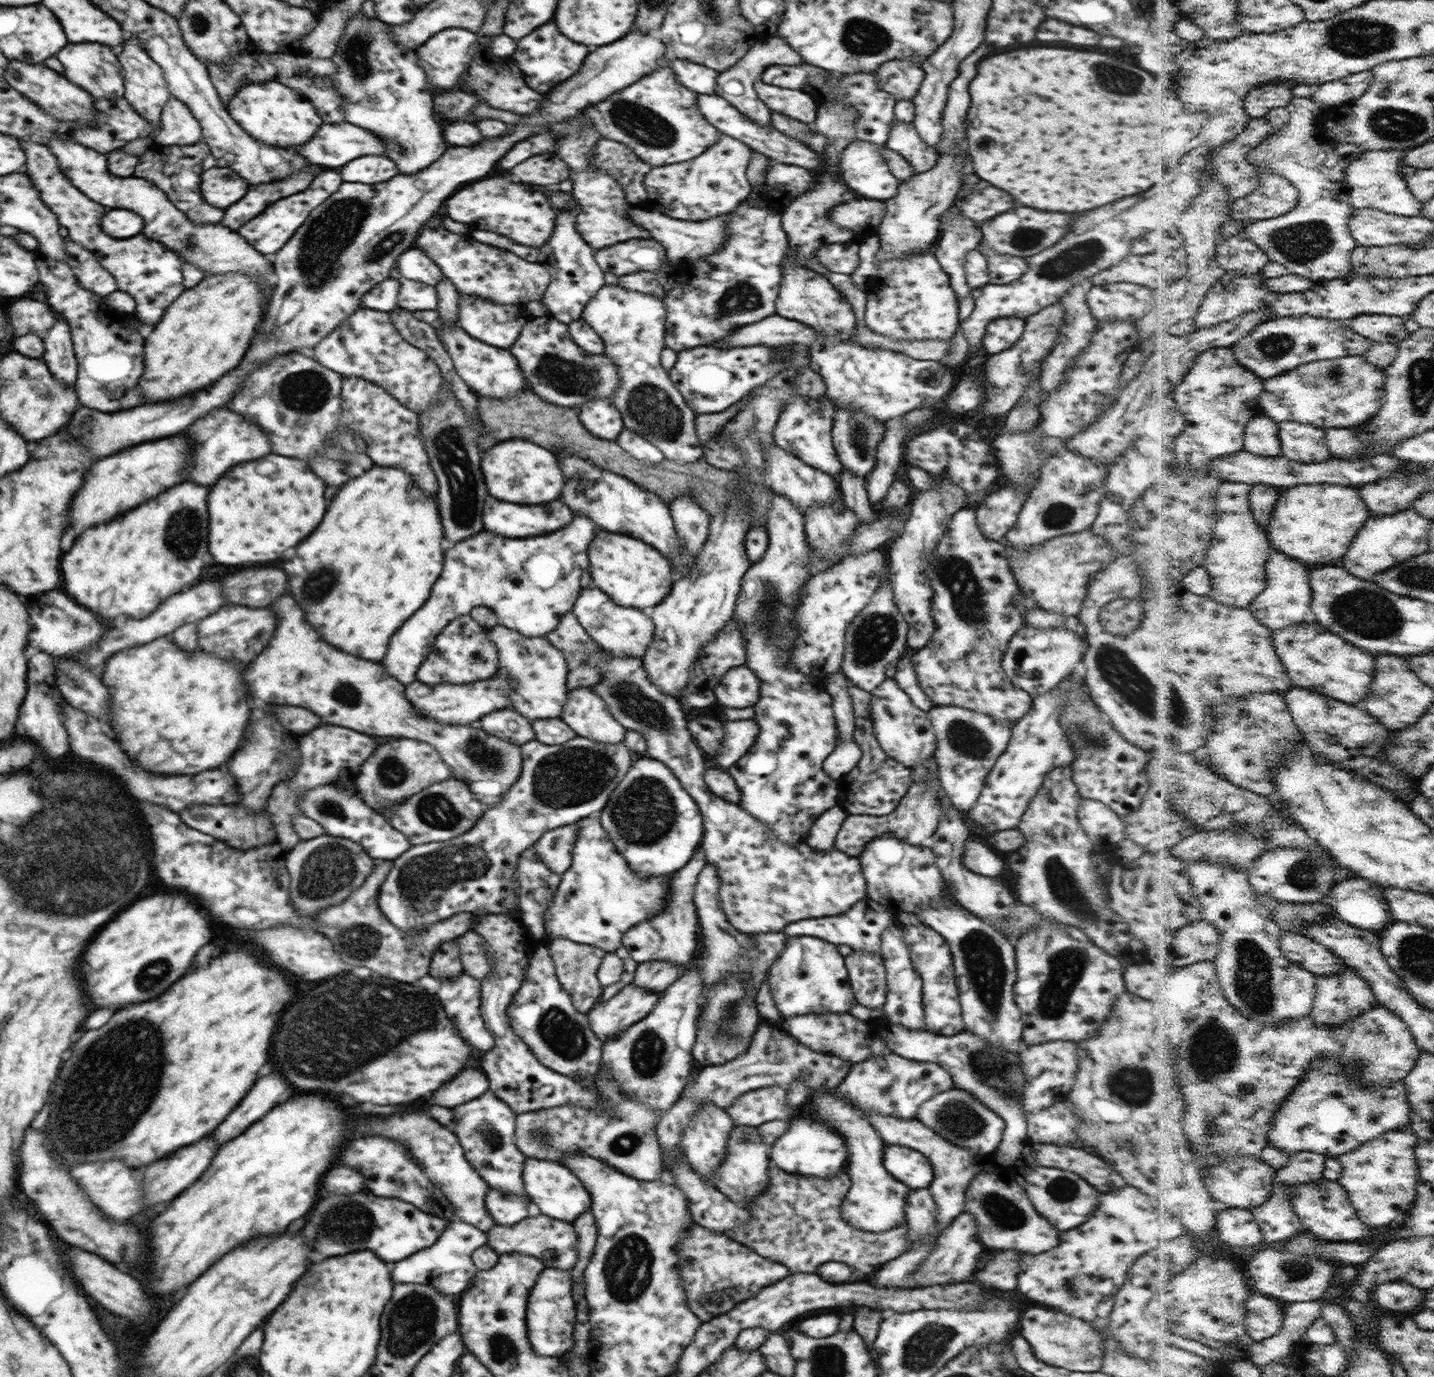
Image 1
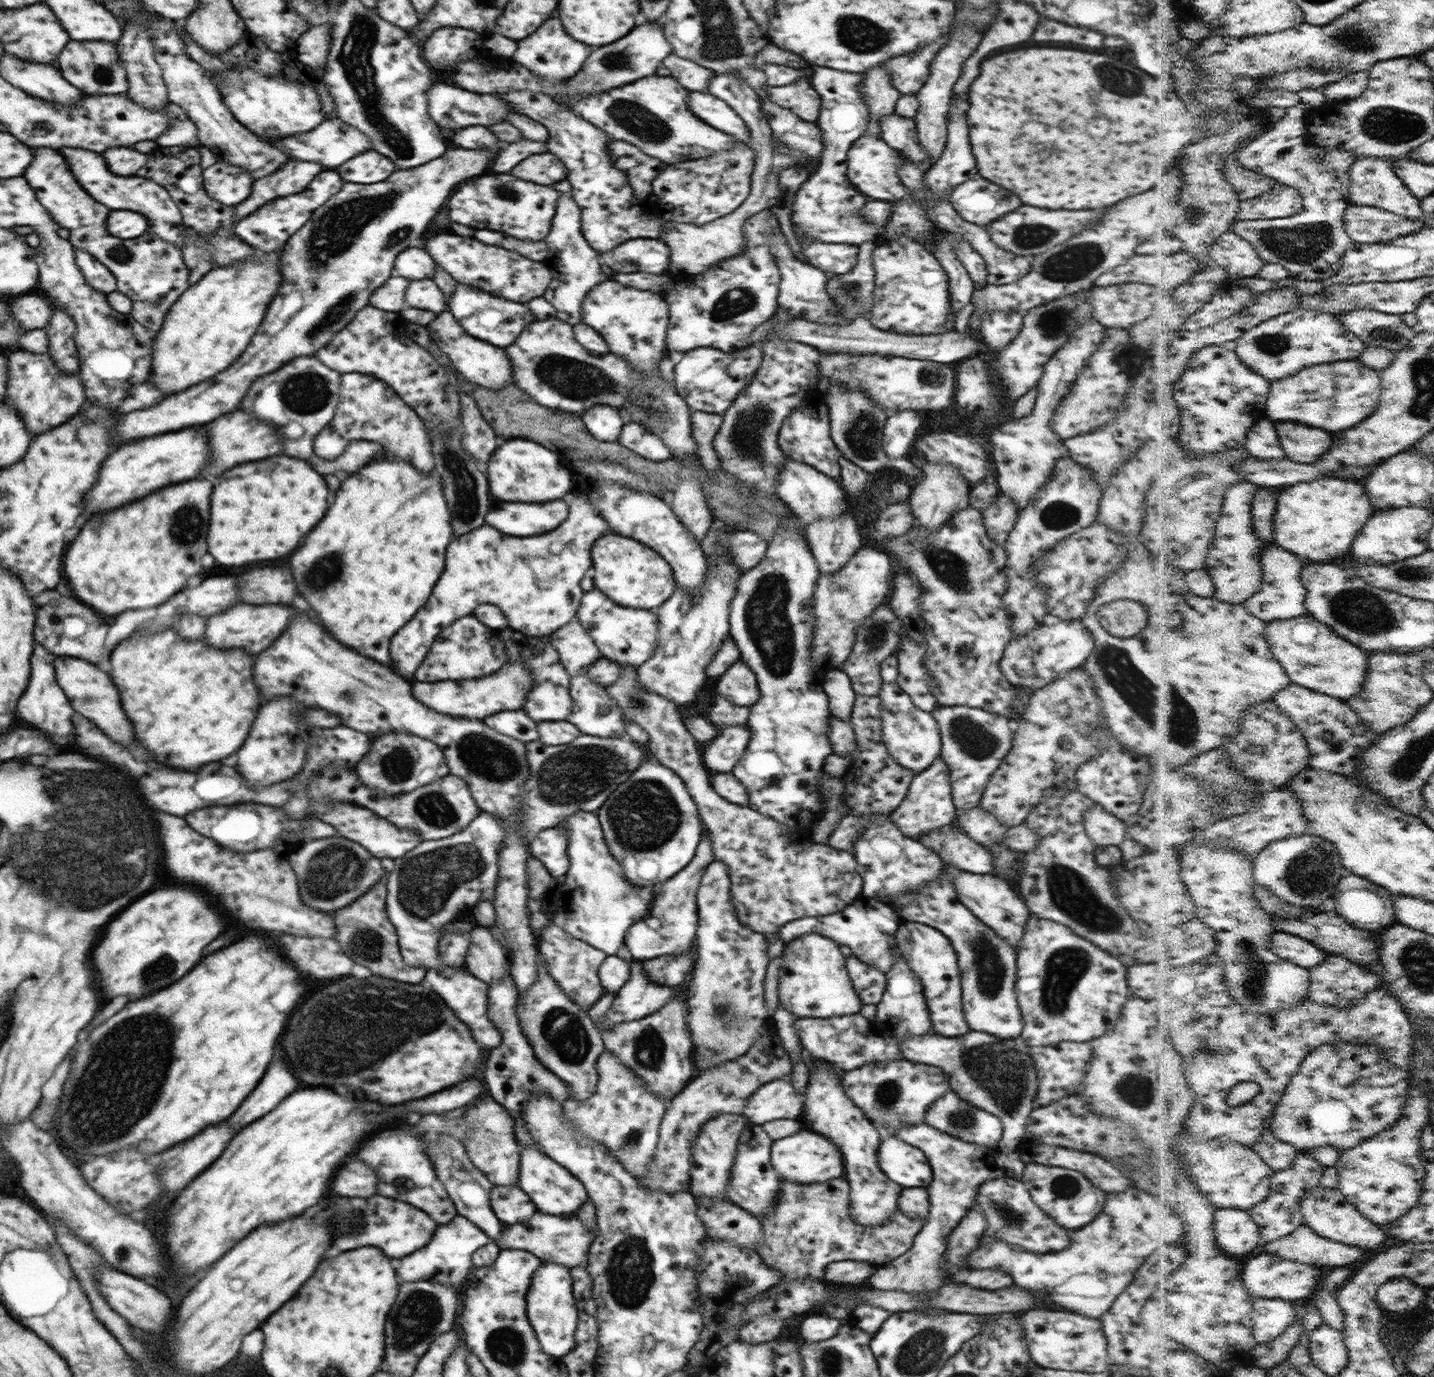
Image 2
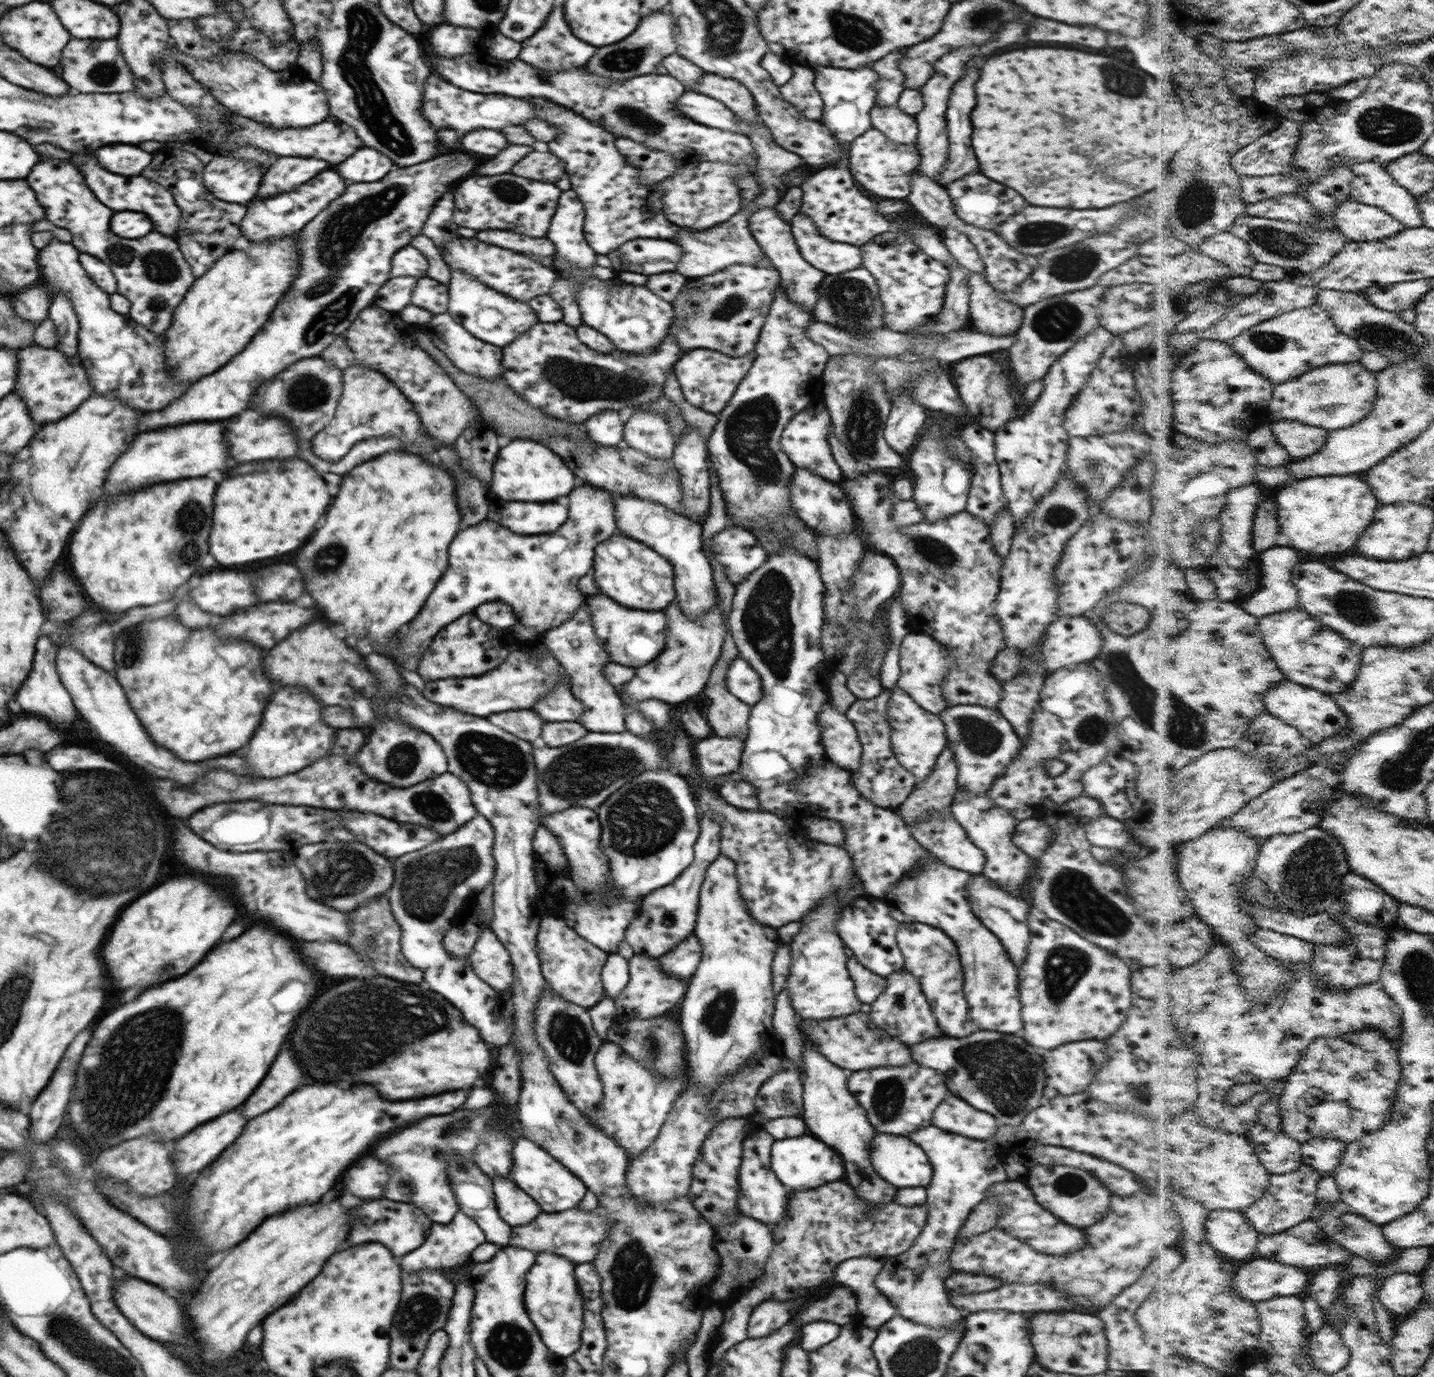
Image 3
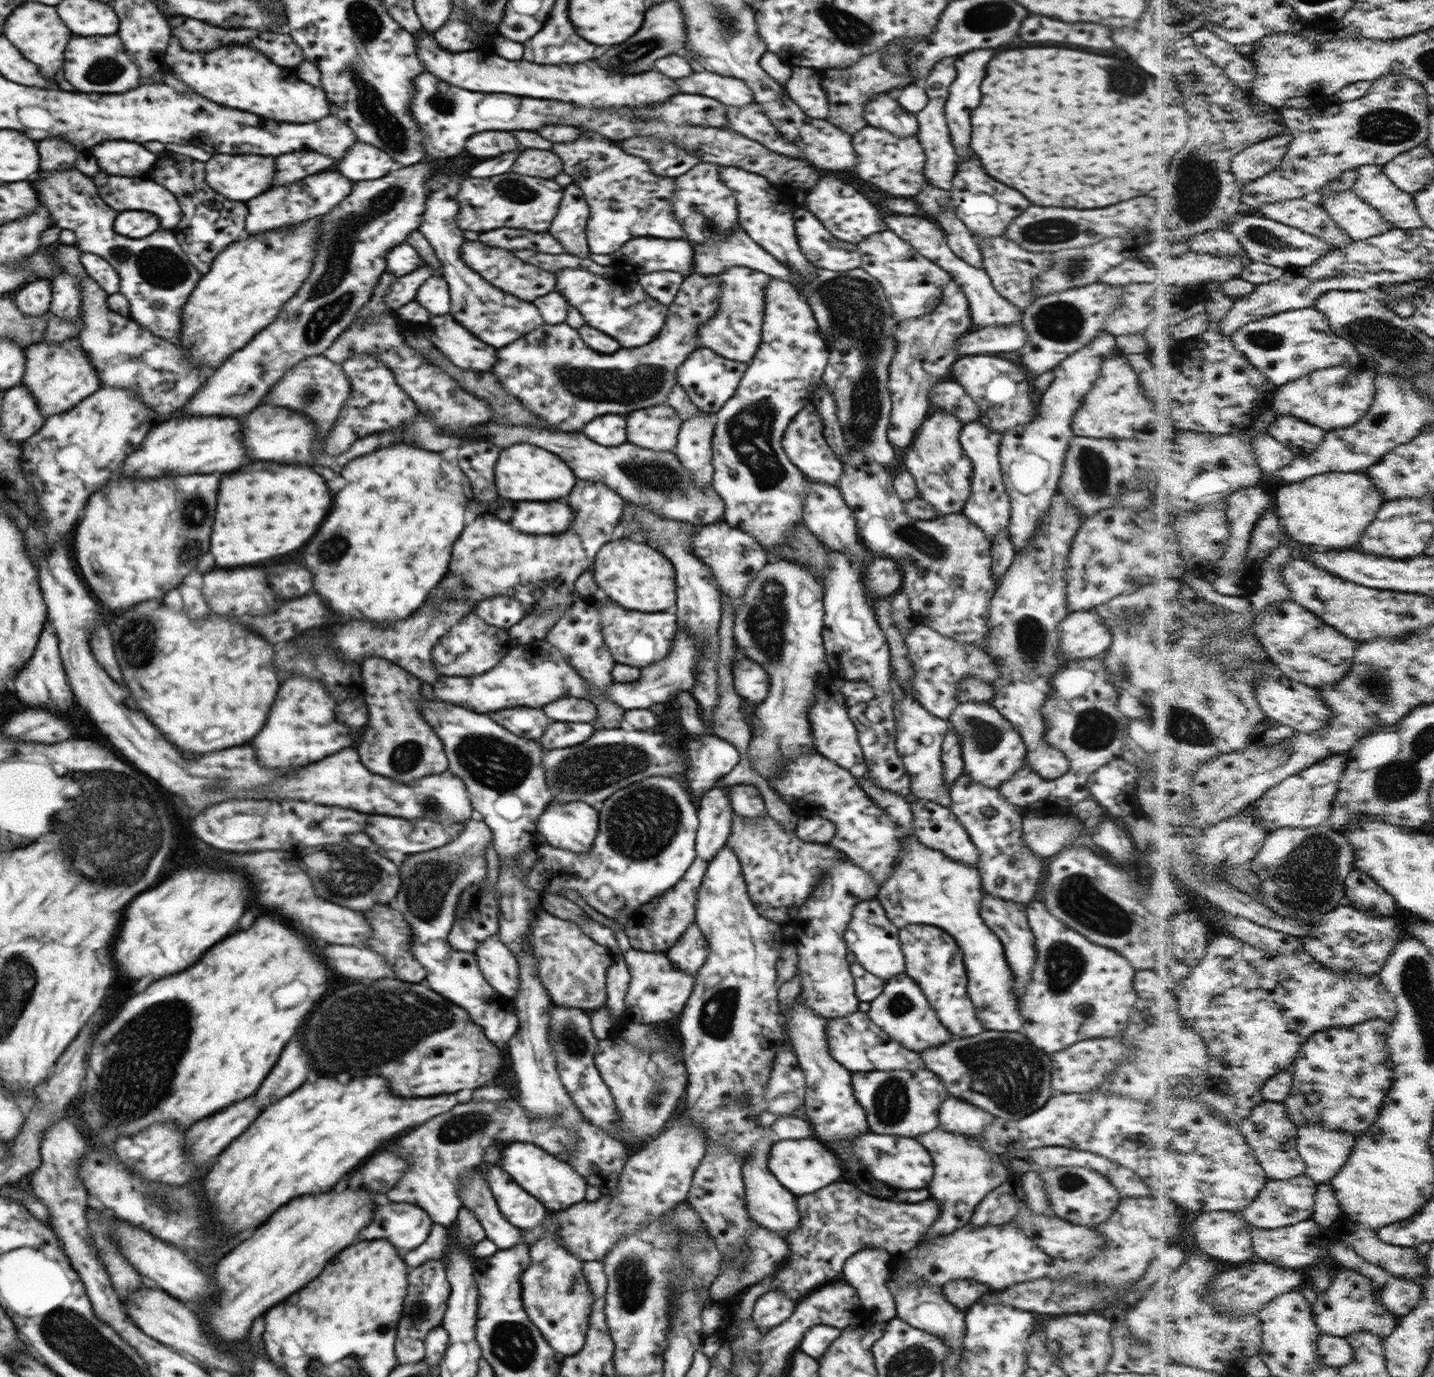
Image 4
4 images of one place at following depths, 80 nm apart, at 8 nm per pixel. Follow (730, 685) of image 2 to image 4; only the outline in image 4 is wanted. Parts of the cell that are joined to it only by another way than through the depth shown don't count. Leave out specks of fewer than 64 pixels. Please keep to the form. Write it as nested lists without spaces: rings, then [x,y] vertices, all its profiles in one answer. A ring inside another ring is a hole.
[[[744,657],[744,660],[734,664],[731,672],[734,690],[741,698],[753,704],[761,703],[766,698],[770,677],[760,664]]]

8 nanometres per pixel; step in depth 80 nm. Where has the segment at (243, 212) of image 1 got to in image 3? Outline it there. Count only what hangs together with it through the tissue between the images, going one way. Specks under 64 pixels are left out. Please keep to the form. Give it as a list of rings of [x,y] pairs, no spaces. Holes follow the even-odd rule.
[[[290,156],[278,158],[278,162],[266,172],[256,198],[274,196],[276,192],[278,194],[290,192],[326,168],[328,162],[318,158],[290,158]]]

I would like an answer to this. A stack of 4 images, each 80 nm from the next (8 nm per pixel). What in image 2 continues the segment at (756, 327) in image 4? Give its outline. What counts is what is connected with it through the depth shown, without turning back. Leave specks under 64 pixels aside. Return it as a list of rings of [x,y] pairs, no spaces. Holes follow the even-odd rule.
[[[771,208],[756,212],[756,214],[753,214],[750,216],[750,218],[747,218],[747,221],[743,224],[743,239],[745,240],[745,247],[742,254],[738,254],[738,256],[732,256],[732,258],[728,258],[728,260],[720,262],[718,266],[714,266],[714,269],[704,271],[702,274],[686,276],[683,281],[676,284],[677,292],[674,292],[674,290],[670,289],[668,298],[667,296],[664,296],[664,299],[668,303],[669,308],[669,325],[667,330],[666,351],[674,353],[675,356],[679,356],[698,347],[710,347],[724,352],[732,352],[737,349],[746,348],[748,345],[752,345],[751,338],[749,338],[750,333],[754,332],[755,328],[760,326],[763,322],[772,319],[775,315],[775,312],[777,311],[777,308],[779,308],[777,303],[777,296],[780,289],[779,282],[781,281],[781,274],[778,266],[776,266],[776,262],[774,262],[774,256],[770,254],[771,246],[766,244],[767,238],[773,234],[773,228],[775,228],[775,226],[779,226],[778,219],[776,219],[776,216],[774,213],[772,213]]]

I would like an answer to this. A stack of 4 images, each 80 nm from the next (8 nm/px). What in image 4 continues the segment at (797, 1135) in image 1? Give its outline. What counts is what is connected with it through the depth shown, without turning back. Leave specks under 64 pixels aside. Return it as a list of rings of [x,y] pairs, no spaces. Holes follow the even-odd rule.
[[[816,1137],[804,1140],[777,1140],[771,1147],[767,1165],[780,1184],[796,1196],[815,1193],[842,1176],[840,1160],[827,1144]]]

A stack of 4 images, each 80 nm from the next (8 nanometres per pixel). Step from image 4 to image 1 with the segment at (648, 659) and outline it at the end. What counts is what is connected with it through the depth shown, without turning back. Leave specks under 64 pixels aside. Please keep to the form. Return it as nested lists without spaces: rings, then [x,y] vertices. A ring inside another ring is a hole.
[[[595,586],[580,591],[574,603],[573,614],[588,636],[603,650],[612,653],[612,658],[636,657],[643,660],[646,649],[655,635],[655,625],[649,611],[622,607],[614,603],[608,595]]]

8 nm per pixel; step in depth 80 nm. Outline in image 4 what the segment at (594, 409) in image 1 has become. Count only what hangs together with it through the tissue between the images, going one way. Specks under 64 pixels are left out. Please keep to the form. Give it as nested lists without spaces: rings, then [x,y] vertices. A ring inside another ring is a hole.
[[[603,414],[593,418],[580,430],[602,446],[620,446],[627,442],[627,422],[623,415]]]

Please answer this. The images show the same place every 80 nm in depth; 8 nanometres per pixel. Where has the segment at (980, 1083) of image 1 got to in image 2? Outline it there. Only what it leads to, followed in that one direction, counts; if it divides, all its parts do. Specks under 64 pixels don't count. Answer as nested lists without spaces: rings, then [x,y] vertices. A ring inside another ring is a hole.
[[[970,1031],[959,1037],[926,1033],[903,1038],[898,1043],[904,1059],[941,1068],[950,1078],[951,1091],[1000,1120],[1004,1136],[995,1147],[998,1153],[996,1162],[1006,1170],[1006,1176],[1019,1178],[1027,1164],[1020,1162],[1016,1146],[1024,1136],[1026,1120],[1034,1110],[1038,1088],[1038,1076],[1031,1057],[1032,1048],[1026,1046],[1026,1041],[1021,1036],[1004,1040],[986,1032]]]

